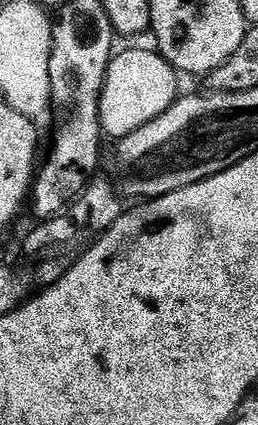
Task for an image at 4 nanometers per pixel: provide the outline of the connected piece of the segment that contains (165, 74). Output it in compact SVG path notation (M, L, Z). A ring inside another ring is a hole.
M119 50L112 60L112 69L106 72L102 102L98 105L103 136L111 135L111 140L117 141L160 117L179 98L178 79L179 72L157 50Z

